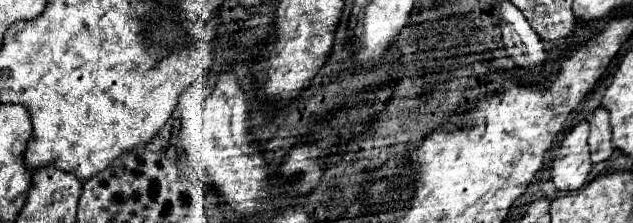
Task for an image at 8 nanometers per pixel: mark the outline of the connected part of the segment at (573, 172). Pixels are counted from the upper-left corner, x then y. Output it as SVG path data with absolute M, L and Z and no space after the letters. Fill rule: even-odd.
M581 123L581 133L567 135L557 151L557 157L551 165L551 181L561 191L577 191L585 185L591 171L589 159L589 123Z

